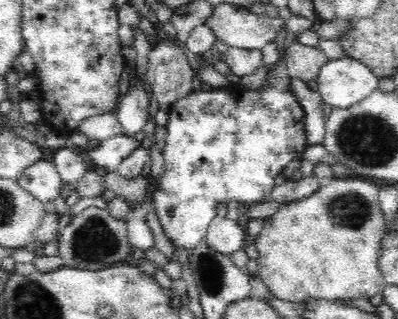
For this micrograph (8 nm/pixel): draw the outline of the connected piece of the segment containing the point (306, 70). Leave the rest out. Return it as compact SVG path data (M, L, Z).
M292 43L285 48L285 62L291 78L304 82L317 80L324 64L329 62L320 47L307 46L302 43Z

